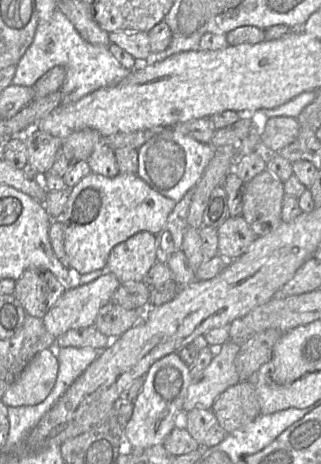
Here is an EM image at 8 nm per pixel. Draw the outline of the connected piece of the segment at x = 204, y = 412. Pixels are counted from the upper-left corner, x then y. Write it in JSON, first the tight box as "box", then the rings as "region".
{"box":[183,408,227,447],"region":[[[194,408],[186,412],[183,426],[201,447],[215,446],[222,442],[227,435],[212,408]]]}

